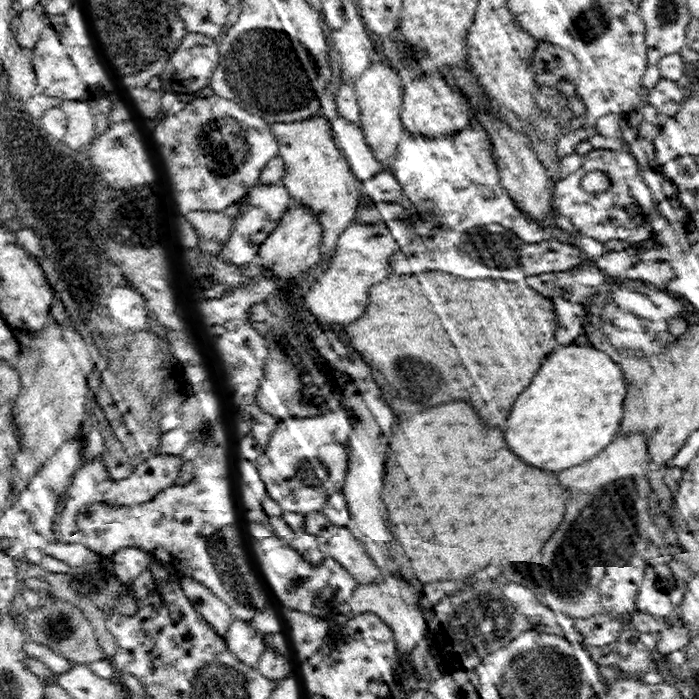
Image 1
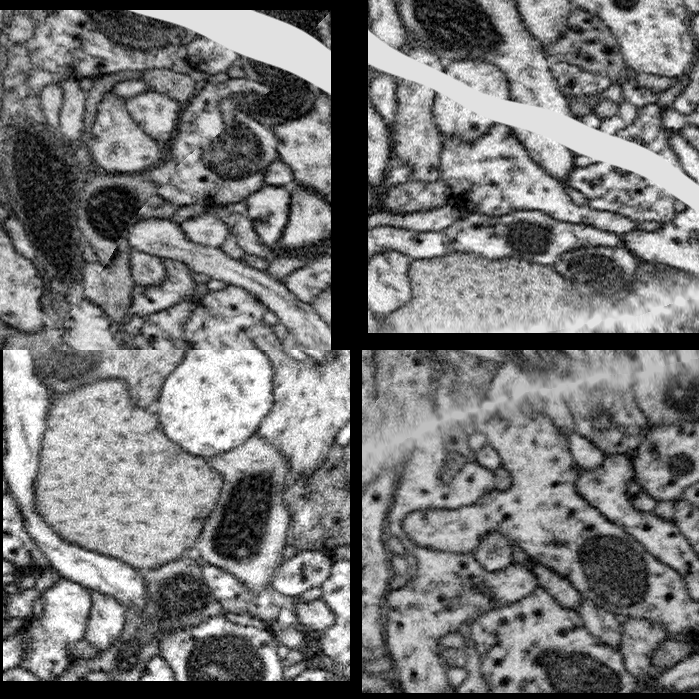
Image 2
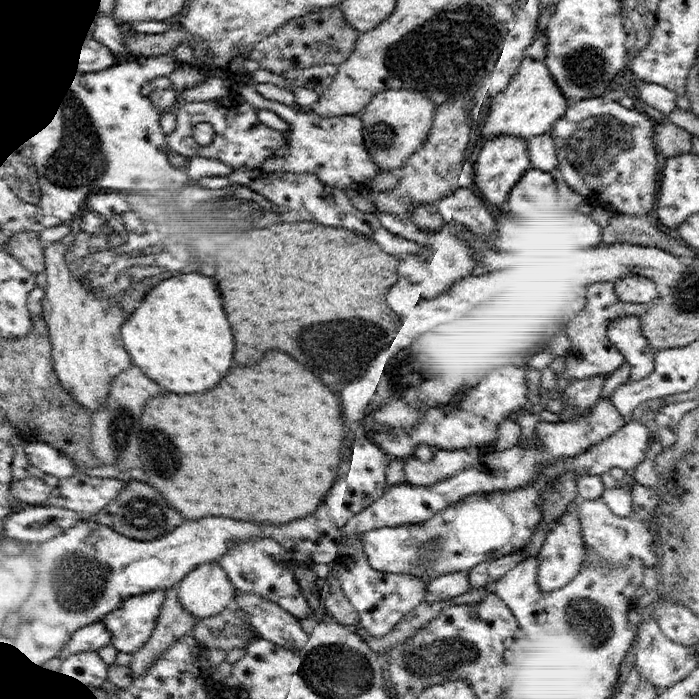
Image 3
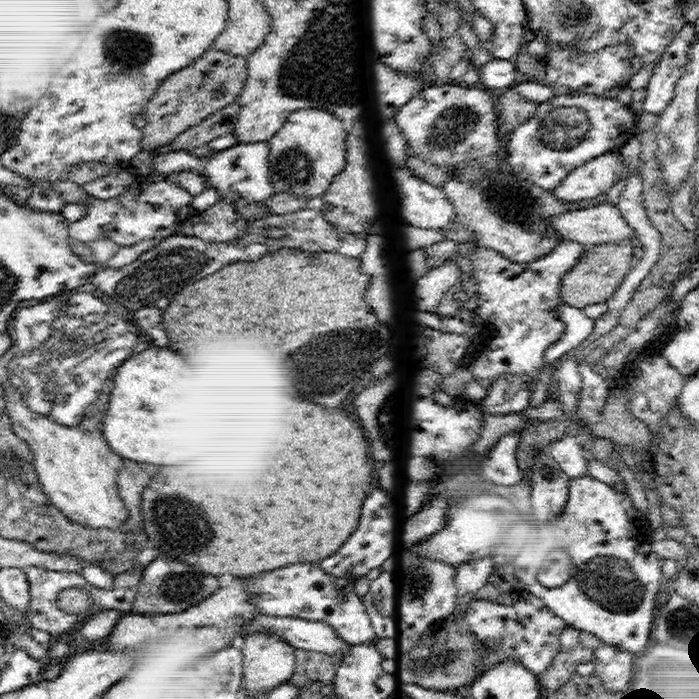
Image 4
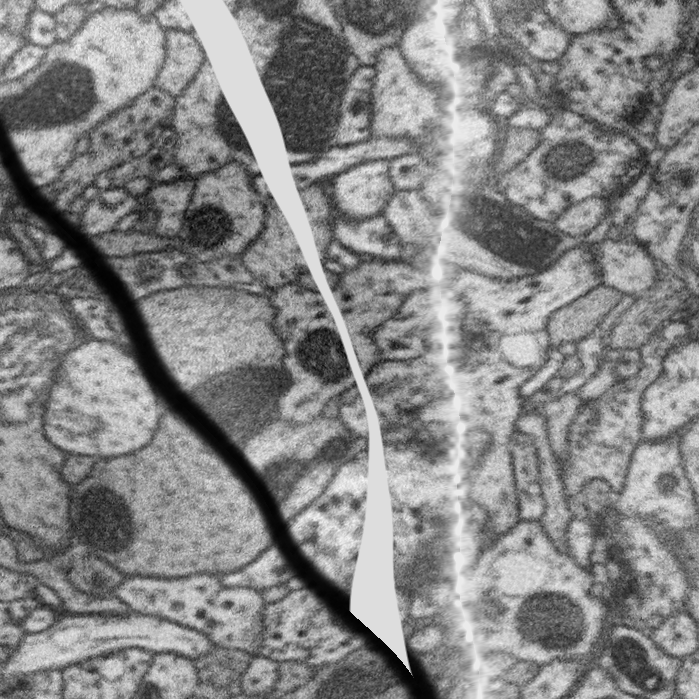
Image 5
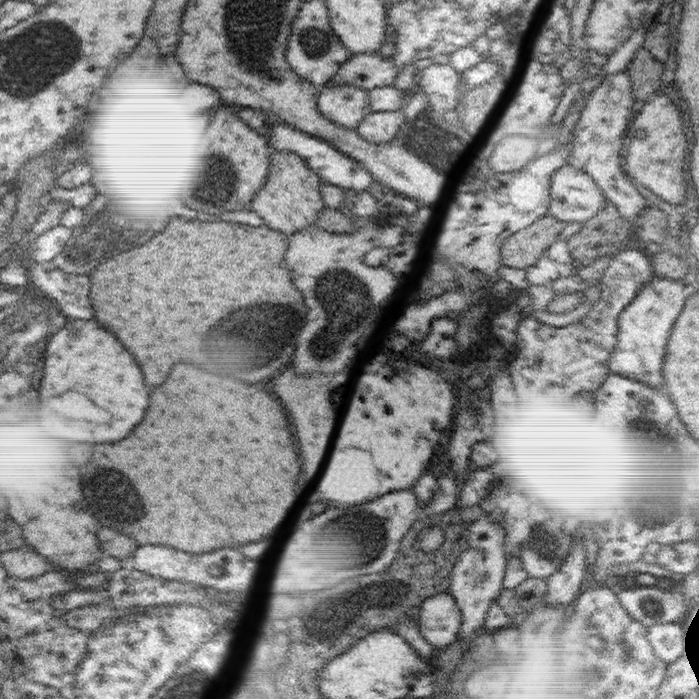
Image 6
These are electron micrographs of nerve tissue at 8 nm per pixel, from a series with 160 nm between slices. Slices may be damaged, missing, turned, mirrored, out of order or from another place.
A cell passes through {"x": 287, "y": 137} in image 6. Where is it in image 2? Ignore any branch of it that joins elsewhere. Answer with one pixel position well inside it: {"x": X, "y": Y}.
{"x": 267, "y": 209}

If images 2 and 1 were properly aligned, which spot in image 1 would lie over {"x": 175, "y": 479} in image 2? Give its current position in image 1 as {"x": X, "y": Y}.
{"x": 523, "y": 493}

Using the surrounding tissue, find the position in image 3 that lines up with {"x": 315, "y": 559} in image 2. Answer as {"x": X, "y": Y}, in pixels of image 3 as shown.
{"x": 31, "y": 444}

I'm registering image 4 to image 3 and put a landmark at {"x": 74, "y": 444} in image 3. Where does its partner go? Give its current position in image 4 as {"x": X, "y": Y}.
{"x": 88, "y": 547}

